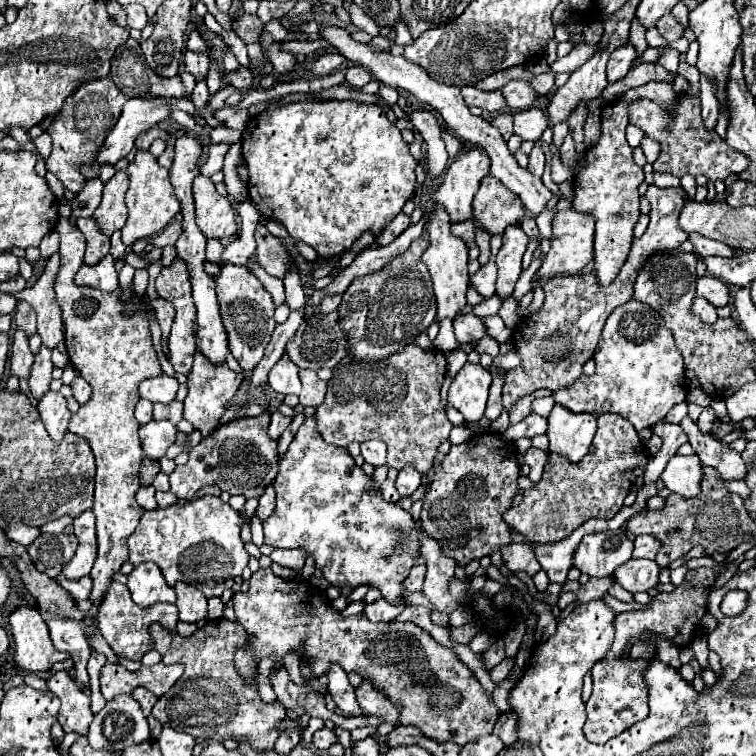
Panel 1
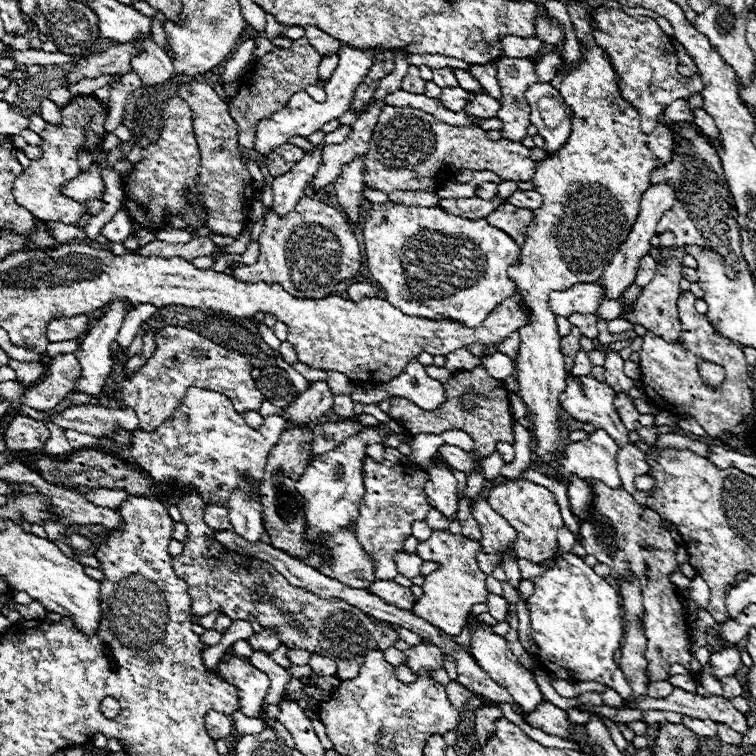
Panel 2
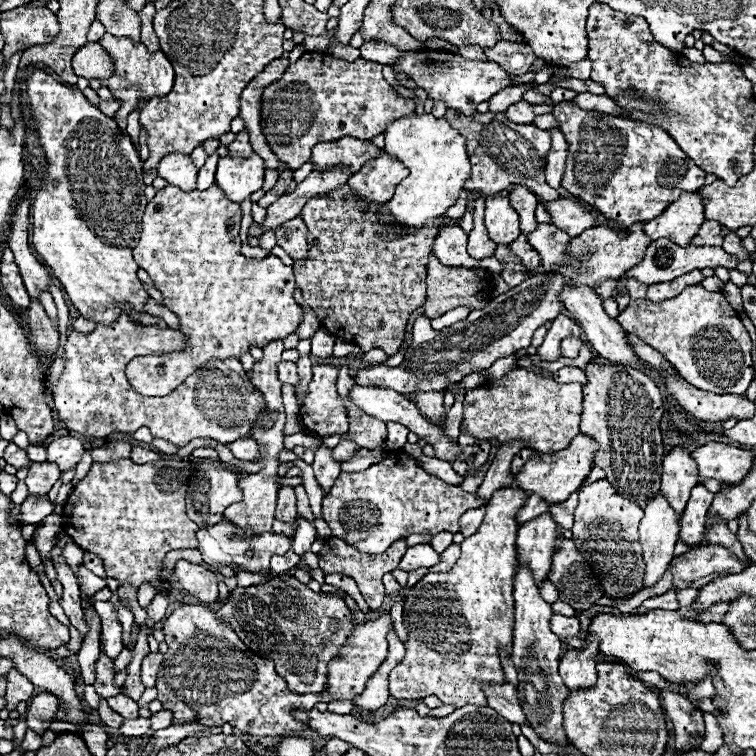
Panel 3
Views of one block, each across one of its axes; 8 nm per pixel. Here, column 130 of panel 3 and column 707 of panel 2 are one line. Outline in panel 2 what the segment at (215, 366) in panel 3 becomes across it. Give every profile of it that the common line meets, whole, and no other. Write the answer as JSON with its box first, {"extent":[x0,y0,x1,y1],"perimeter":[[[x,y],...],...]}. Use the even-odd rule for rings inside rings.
{"extent":[638,292,754,436],"perimeter":[[[682,292],[678,300],[680,308],[680,320],[684,328],[684,346],[668,344],[666,340],[660,340],[658,336],[652,336],[652,332],[646,332],[644,344],[638,350],[640,354],[640,380],[646,388],[646,396],[654,400],[662,410],[668,410],[676,416],[688,414],[694,420],[700,422],[700,426],[710,436],[720,436],[724,430],[734,430],[754,408],[752,390],[748,386],[748,362],[744,358],[744,352],[732,344],[730,340],[724,340],[722,336],[716,336],[712,324],[706,316],[698,314],[694,310],[696,296],[692,292]],[[696,360],[716,360],[716,364],[724,366],[726,380],[718,390],[710,390],[696,370]]]}

